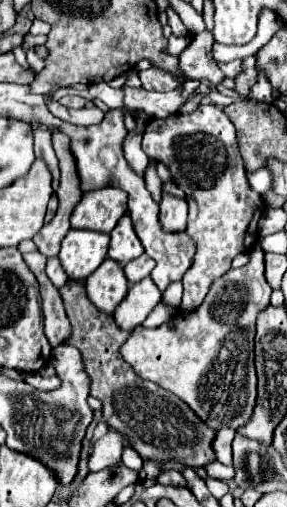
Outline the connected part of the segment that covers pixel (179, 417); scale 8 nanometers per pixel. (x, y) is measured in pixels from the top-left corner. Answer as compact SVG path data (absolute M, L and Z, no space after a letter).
M73 281L61 287L59 293L71 321L71 337L65 343L79 349L85 371L91 379L91 395L103 403L105 423L123 433L143 459L171 459L189 467L203 467L203 463L213 461L211 439L215 437L215 431L199 421L199 417L179 397L151 381L135 377L131 367L119 355L119 347L129 333L119 331L113 317L99 311L89 301L83 285Z

